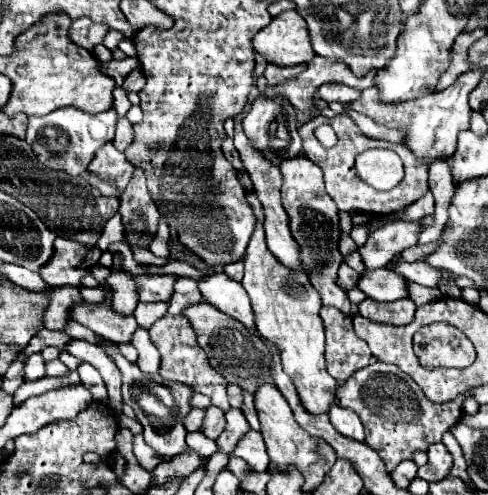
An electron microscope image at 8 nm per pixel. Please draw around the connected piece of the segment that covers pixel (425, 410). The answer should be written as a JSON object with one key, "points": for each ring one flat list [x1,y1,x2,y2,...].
{"points":[[378,361,356,371,352,379,338,385,334,405,352,409,362,419,366,427,364,443,382,457,388,473,392,473,394,467,404,459,412,459,414,451,426,451,432,443,438,443,442,435,458,423,462,415,462,397,440,405,432,403,424,397,422,389,408,375,404,375,396,367,388,367,386,363]]}

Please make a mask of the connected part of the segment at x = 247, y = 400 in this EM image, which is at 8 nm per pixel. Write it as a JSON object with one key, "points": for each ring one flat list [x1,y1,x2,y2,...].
{"points":[[242,391,244,395,244,403,242,403,242,413,246,417,246,421,250,423,252,429,260,429,260,423,258,423,258,415,256,415,256,409,254,409,254,399,248,391]]}

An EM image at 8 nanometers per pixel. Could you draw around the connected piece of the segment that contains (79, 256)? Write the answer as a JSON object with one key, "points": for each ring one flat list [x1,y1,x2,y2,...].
{"points":[[56,239,52,259,38,271,50,285,72,285,82,287,84,271,98,263,100,251,84,247,70,239]]}

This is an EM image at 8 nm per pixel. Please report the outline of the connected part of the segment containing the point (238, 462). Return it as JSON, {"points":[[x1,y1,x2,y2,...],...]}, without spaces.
{"points":[[230,455,228,469,230,469,238,479,242,479,242,477,244,477,244,473,246,473,250,467,248,467,248,463,246,463,244,459,240,459,240,457,236,457,236,455]]}

